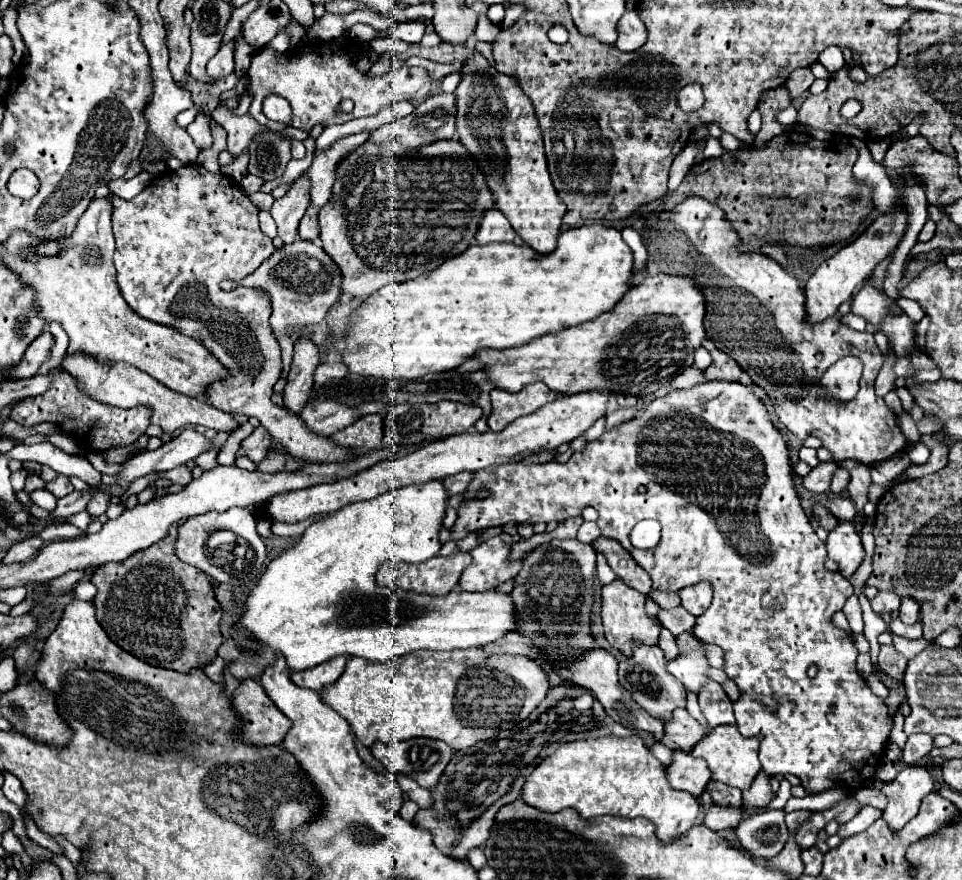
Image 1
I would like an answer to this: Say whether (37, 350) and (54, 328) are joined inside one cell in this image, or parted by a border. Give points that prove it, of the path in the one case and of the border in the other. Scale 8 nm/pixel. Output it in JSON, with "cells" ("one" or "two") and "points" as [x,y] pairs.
{"cells":"two","points":[[37,375],[39,368],[49,359],[55,344],[53,335],[46,329]]}

